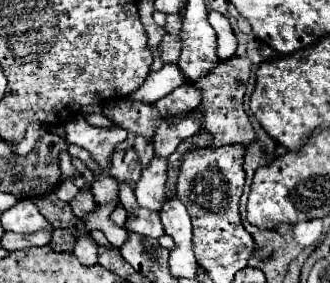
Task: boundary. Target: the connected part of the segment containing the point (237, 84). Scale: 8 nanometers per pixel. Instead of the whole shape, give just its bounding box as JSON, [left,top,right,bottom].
[189,57,257,149]

